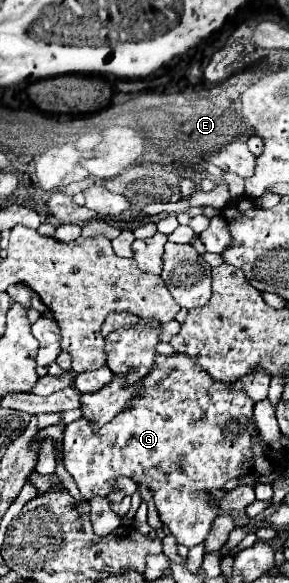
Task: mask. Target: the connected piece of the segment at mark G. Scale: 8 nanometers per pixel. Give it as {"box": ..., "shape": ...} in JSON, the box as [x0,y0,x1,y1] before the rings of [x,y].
{"box":[63,355,257,547],"shape":[[[157,355],[149,375],[141,379],[139,395],[133,395],[131,405],[121,411],[103,431],[93,433],[91,423],[79,419],[65,427],[63,453],[65,453],[65,469],[77,483],[83,499],[93,499],[97,495],[107,495],[115,483],[115,477],[129,477],[137,485],[149,487],[153,491],[155,507],[159,511],[161,521],[169,527],[171,535],[179,545],[193,547],[203,543],[209,533],[213,519],[219,515],[219,509],[213,509],[209,501],[211,489],[223,487],[229,479],[241,477],[255,467],[253,453],[253,435],[257,435],[253,405],[255,401],[245,393],[245,389],[237,383],[223,383],[207,375],[203,367],[193,363],[187,355]]]}

